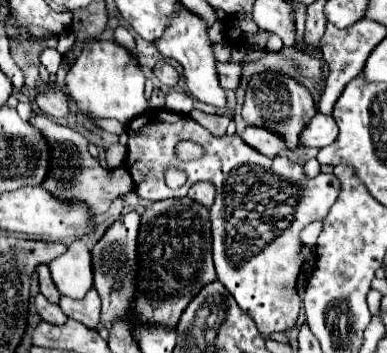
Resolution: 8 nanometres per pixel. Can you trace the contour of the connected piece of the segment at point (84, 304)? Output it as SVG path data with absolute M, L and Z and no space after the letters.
M89 290L83 300L73 300L73 298L61 296L59 306L69 318L79 320L89 328L99 328L101 326L101 320L99 320L101 300L99 300L99 294L95 290Z

